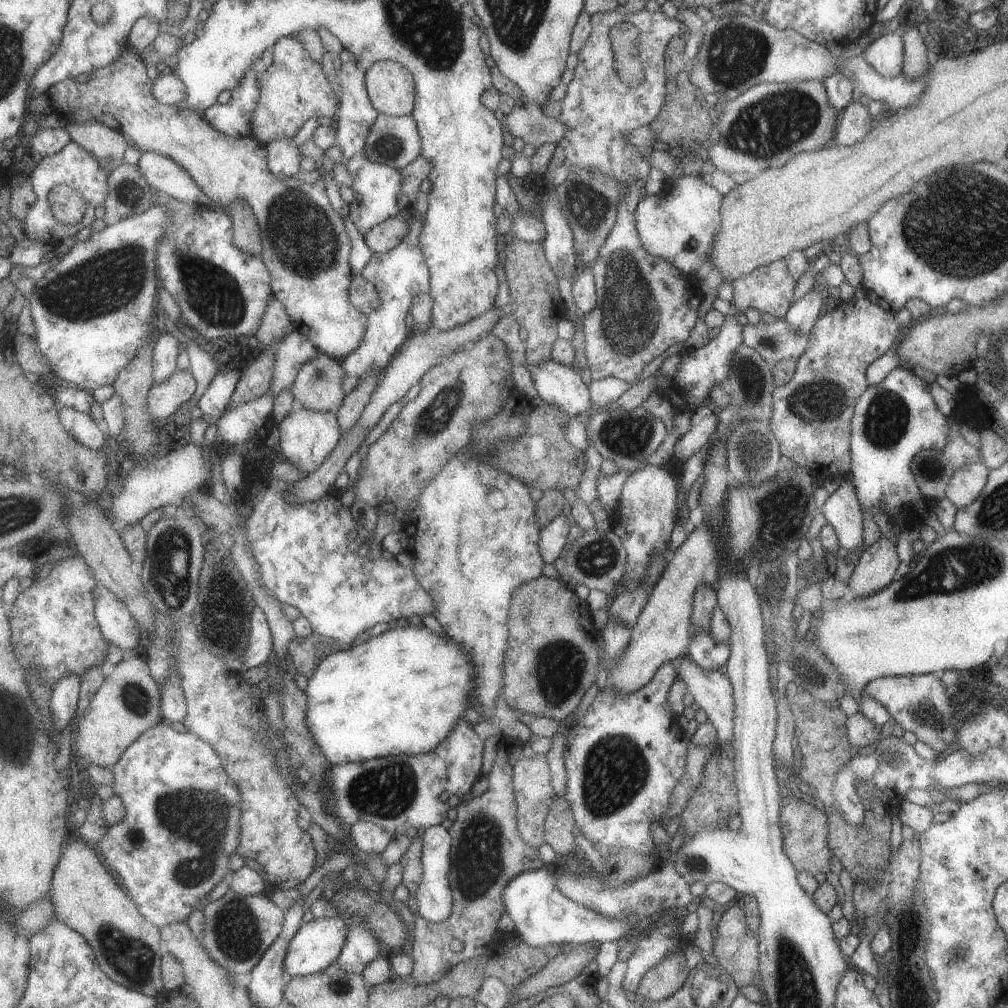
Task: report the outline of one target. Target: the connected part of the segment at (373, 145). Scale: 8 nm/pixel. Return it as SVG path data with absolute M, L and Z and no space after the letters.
M380 114L367 142L365 154L369 160L401 170L420 157L421 133L413 115L394 117Z

